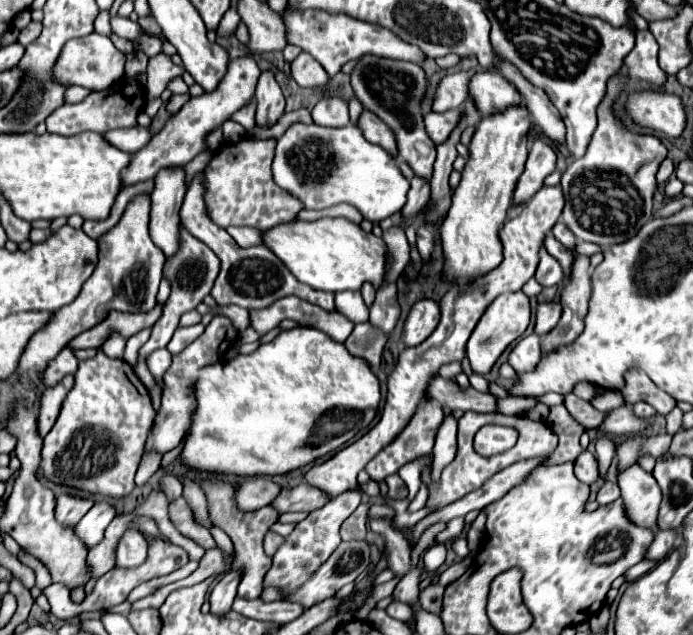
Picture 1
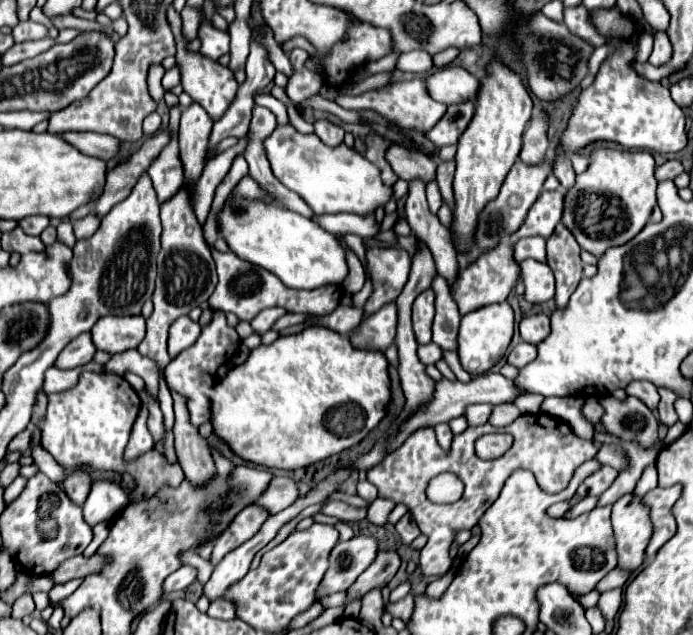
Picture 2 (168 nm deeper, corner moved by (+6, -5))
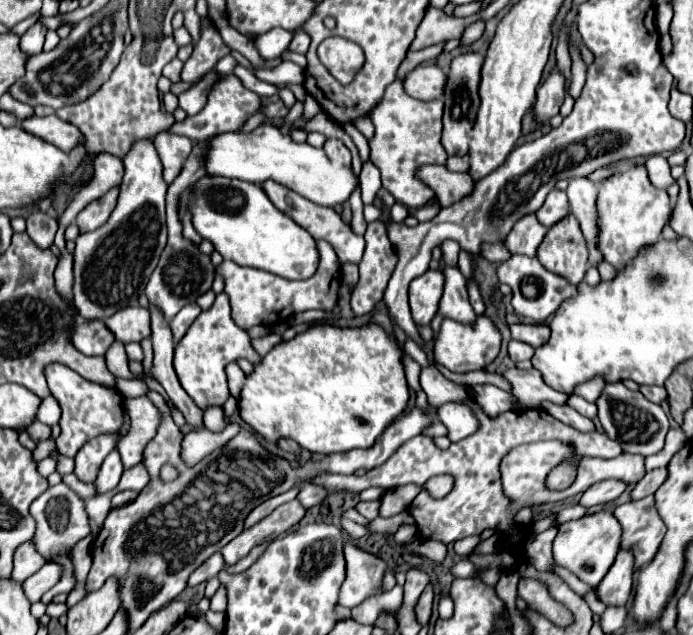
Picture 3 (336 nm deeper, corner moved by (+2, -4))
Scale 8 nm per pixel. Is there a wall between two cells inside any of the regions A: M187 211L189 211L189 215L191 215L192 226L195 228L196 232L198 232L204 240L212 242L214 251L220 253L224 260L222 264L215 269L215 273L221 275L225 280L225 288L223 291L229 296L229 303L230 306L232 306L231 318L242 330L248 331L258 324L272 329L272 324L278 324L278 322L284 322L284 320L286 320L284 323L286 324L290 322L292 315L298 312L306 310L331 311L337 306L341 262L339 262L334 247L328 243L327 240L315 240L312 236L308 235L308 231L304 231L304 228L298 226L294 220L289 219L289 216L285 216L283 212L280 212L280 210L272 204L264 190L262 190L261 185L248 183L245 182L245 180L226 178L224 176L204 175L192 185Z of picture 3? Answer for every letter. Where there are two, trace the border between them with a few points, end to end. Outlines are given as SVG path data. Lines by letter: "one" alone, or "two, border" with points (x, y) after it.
A: two, border (315, 240), (315, 272), (303, 279), (288, 279), (257, 267), (224, 261)

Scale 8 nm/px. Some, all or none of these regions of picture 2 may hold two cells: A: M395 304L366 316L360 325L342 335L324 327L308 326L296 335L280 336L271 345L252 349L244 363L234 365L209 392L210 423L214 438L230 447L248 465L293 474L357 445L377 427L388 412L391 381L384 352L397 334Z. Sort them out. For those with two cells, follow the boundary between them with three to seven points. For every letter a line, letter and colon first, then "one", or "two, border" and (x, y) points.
A: two, border (347, 335), (348, 340), (356, 348), (376, 350), (383, 353)

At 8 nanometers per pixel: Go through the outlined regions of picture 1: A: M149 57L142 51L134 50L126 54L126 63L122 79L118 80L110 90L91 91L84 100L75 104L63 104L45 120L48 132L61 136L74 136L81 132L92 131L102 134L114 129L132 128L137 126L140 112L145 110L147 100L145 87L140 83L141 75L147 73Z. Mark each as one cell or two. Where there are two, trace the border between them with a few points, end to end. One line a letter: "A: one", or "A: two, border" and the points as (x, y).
A: one

